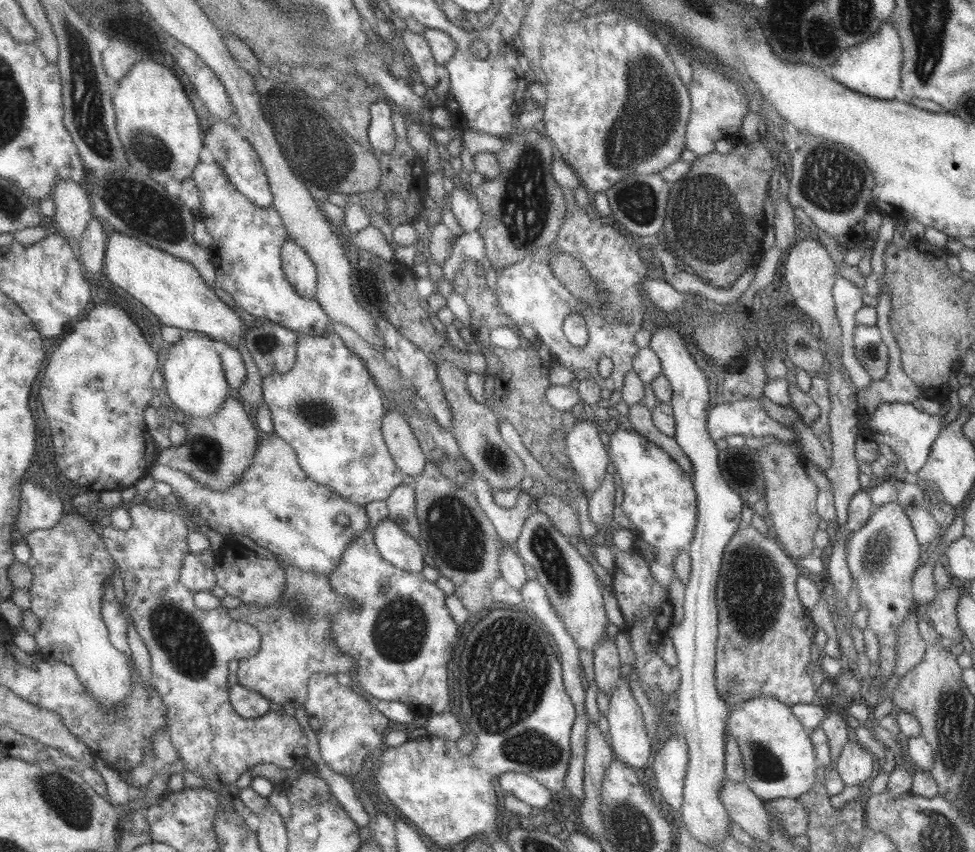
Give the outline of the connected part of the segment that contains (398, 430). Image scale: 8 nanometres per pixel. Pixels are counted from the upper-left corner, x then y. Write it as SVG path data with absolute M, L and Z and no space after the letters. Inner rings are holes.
M389 407L382 431L397 466L406 475L416 478L425 472L428 460L413 427L409 424L404 412Z

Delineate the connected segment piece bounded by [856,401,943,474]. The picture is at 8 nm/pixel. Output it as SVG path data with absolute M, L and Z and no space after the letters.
M880 402L873 412L873 416L866 418L865 415L858 414L858 422L856 428L858 434L875 441L876 443L882 442L889 446L894 454L897 455L897 461L903 460L905 464L906 472L914 474L925 464L927 456L929 454L929 448L939 430L941 430L941 421L943 418L940 416L930 416L927 412L918 411L913 403L905 402Z

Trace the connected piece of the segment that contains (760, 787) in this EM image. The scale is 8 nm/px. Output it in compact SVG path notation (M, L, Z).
M763 695L753 697L730 709L726 726L741 754L743 784L761 802L775 798L797 799L814 786L818 762L809 731L786 704Z

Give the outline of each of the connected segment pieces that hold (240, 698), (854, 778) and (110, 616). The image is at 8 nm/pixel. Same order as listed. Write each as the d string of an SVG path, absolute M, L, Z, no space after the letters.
M238 682L231 687L230 697L237 713L245 718L265 716L274 707L272 700Z
M855 740L847 741L841 748L835 767L843 785L864 787L871 776L874 759L875 756L857 744Z
M107 582L104 594L104 619L108 624L113 644L133 660L133 652L129 648L129 634L127 634L129 632L129 620L127 620L127 615L121 611L121 607L111 582Z

